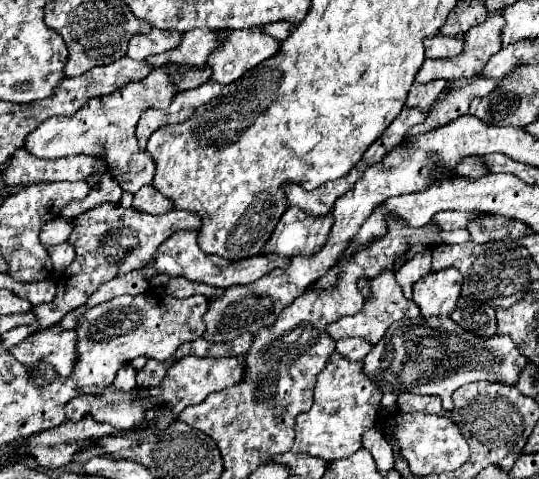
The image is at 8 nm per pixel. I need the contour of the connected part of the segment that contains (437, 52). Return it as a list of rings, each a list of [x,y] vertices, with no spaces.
[[[433,36],[433,38],[425,38],[423,44],[427,58],[453,58],[463,50],[463,38]]]

